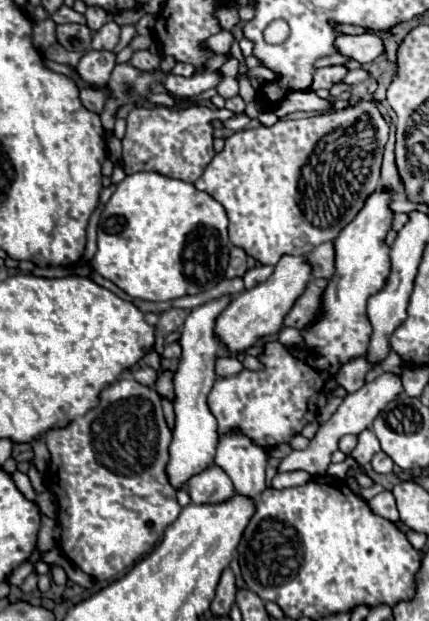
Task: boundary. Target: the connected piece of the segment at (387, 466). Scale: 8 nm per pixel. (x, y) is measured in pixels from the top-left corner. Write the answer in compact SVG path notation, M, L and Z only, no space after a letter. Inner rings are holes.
M382 451L372 457L370 465L372 465L372 469L374 469L376 473L392 473L392 471L394 471L394 461L392 461L386 453L382 453Z

